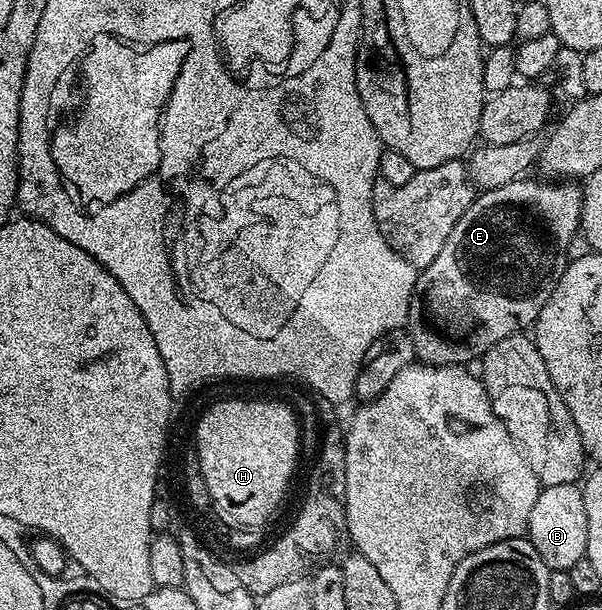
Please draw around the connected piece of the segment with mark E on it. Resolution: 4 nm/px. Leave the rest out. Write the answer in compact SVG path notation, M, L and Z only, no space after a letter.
M522 177L503 185L499 189L481 191L467 209L467 213L463 213L463 217L459 217L459 221L455 221L455 229L451 229L447 241L443 241L443 250L436 255L435 261L431 261L431 265L420 268L413 290L413 300L409 306L409 322L407 324L407 330L412 335L413 344L417 350L416 358L420 362L433 363L437 367L448 363L464 365L471 358L486 355L491 349L491 345L503 341L503 337L522 334L526 329L532 328L536 324L547 297L551 297L559 277L566 269L567 258L565 259L565 254L569 251L569 238L578 234L581 223L582 188L573 181L542 181L540 178L537 178L538 180L529 178Z

